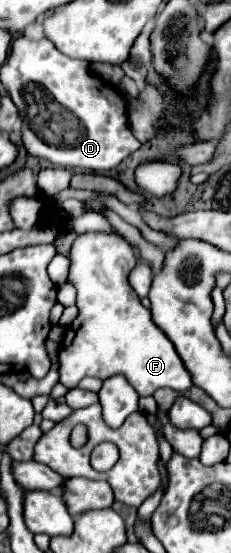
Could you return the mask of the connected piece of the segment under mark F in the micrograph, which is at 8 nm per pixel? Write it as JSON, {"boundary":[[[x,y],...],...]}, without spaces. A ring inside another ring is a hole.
{"boundary":[[[94,232],[80,234],[72,244],[70,262],[72,264],[70,264],[68,280],[72,280],[76,284],[76,290],[78,290],[76,306],[78,306],[80,314],[66,328],[66,334],[60,344],[60,352],[58,352],[60,382],[66,388],[74,388],[78,384],[78,380],[82,380],[86,376],[104,380],[114,374],[124,374],[140,396],[150,396],[158,388],[172,388],[176,392],[190,390],[194,384],[192,384],[190,372],[186,370],[184,362],[180,362],[176,348],[166,338],[166,334],[152,322],[150,310],[140,304],[140,300],[132,288],[130,288],[130,296],[128,296],[128,272],[136,266],[136,258],[134,258],[130,244],[126,240],[122,240],[122,236],[114,236],[114,234],[94,234]]]}

